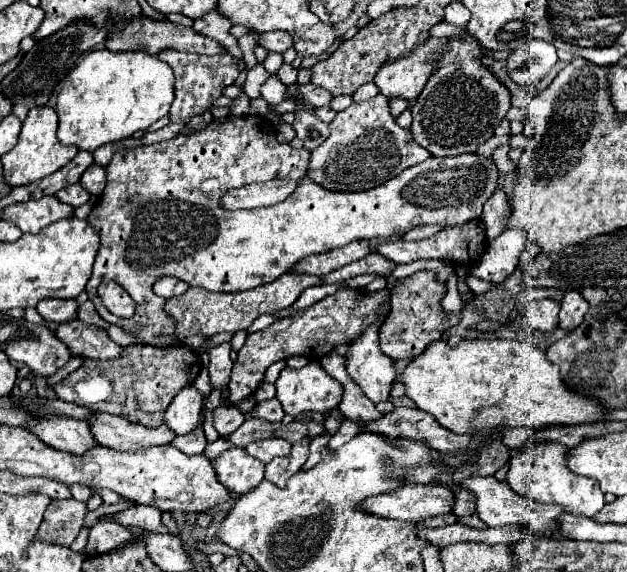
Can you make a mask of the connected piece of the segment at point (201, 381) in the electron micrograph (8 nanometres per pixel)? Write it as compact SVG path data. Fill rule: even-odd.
M205 366L201 368L201 372L199 372L199 376L195 378L193 386L199 388L201 392L205 392L205 400L207 400L207 396L211 394L211 388L209 388L209 374L207 374L207 368L205 368Z

